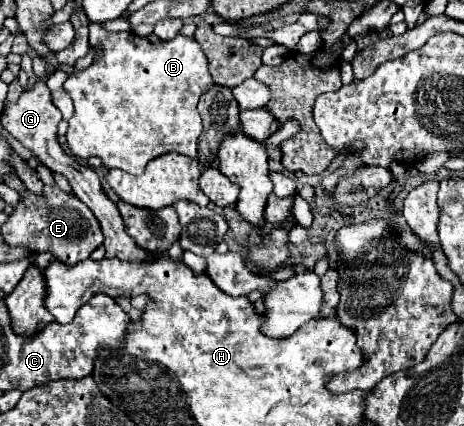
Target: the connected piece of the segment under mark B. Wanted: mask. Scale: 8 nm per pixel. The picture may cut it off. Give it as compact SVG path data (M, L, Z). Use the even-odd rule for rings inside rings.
M90 22L90 44L98 44L102 46L104 50L104 56L94 62L90 68L82 70L82 72L74 72L68 76L68 80L64 82L64 90L70 94L72 102L74 102L74 116L68 120L70 128L66 132L66 140L68 140L68 148L72 152L72 156L76 158L90 158L90 156L98 156L102 160L102 164L106 168L120 168L120 170L126 170L130 174L142 174L144 172L144 166L152 160L152 158L158 158L162 154L168 154L168 152L180 152L180 154L186 154L194 160L198 160L198 136L202 132L202 120L198 116L198 110L196 110L196 104L198 104L198 98L204 90L208 90L214 82L212 82L212 76L208 72L208 62L206 62L206 56L202 52L202 48L198 46L198 42L194 38L184 38L182 34L178 34L174 40L168 40L168 42L160 42L160 44L152 44L150 40L146 38L140 38L136 34L130 34L130 32L106 32L102 30L98 24Z

